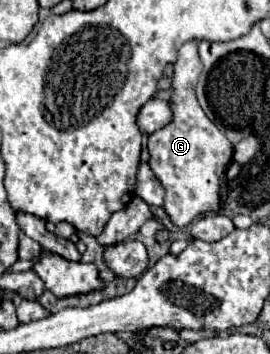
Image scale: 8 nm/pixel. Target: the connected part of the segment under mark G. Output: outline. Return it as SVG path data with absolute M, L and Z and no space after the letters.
M197 40L181 46L173 74L173 122L149 136L149 166L165 188L165 212L179 228L189 226L195 218L219 210L219 180L233 160L233 144L205 116L197 98L195 84L201 76L201 58Z

